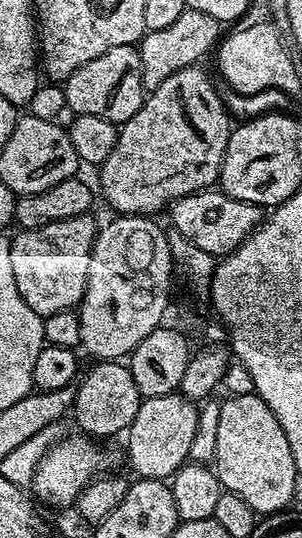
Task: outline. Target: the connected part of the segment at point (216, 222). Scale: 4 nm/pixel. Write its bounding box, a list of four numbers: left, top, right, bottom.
[168,187,264,259]

